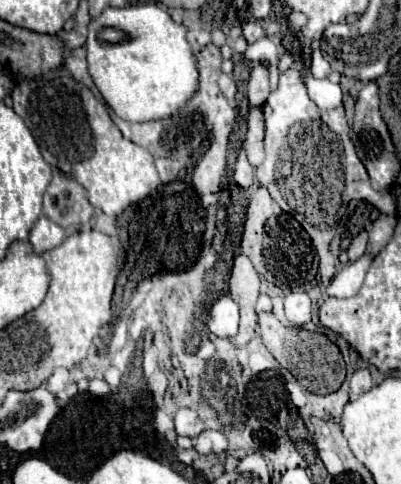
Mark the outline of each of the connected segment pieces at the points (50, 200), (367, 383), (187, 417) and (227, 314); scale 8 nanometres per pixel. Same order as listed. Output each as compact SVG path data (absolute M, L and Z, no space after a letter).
M54 173L44 193L44 215L62 227L88 223L94 207L88 201L86 189L64 173Z
M368 369L356 371L356 373L352 375L352 379L350 379L350 393L352 393L352 395L362 395L364 391L368 391L368 389L372 389L372 387L374 387L374 381L372 381Z
M178 409L176 417L174 417L174 423L176 423L176 433L182 435L182 437L198 437L202 431L204 431L204 423L200 421L198 413L194 409Z
M230 295L220 297L212 305L206 327L216 337L232 339L238 333L238 305L230 299Z

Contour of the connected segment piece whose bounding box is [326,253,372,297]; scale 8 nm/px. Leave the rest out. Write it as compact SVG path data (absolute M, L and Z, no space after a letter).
M366 253L358 261L344 265L338 271L338 275L332 279L332 283L328 285L326 295L328 297L352 297L352 295L356 295L362 281L364 281L364 275L366 275L370 263L372 263L372 255Z

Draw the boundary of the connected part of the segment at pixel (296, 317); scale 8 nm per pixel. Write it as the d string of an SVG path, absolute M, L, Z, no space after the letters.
M290 293L284 301L284 311L286 311L286 319L296 325L302 327L310 321L310 313L312 313L312 305L310 305L310 297L306 293Z

